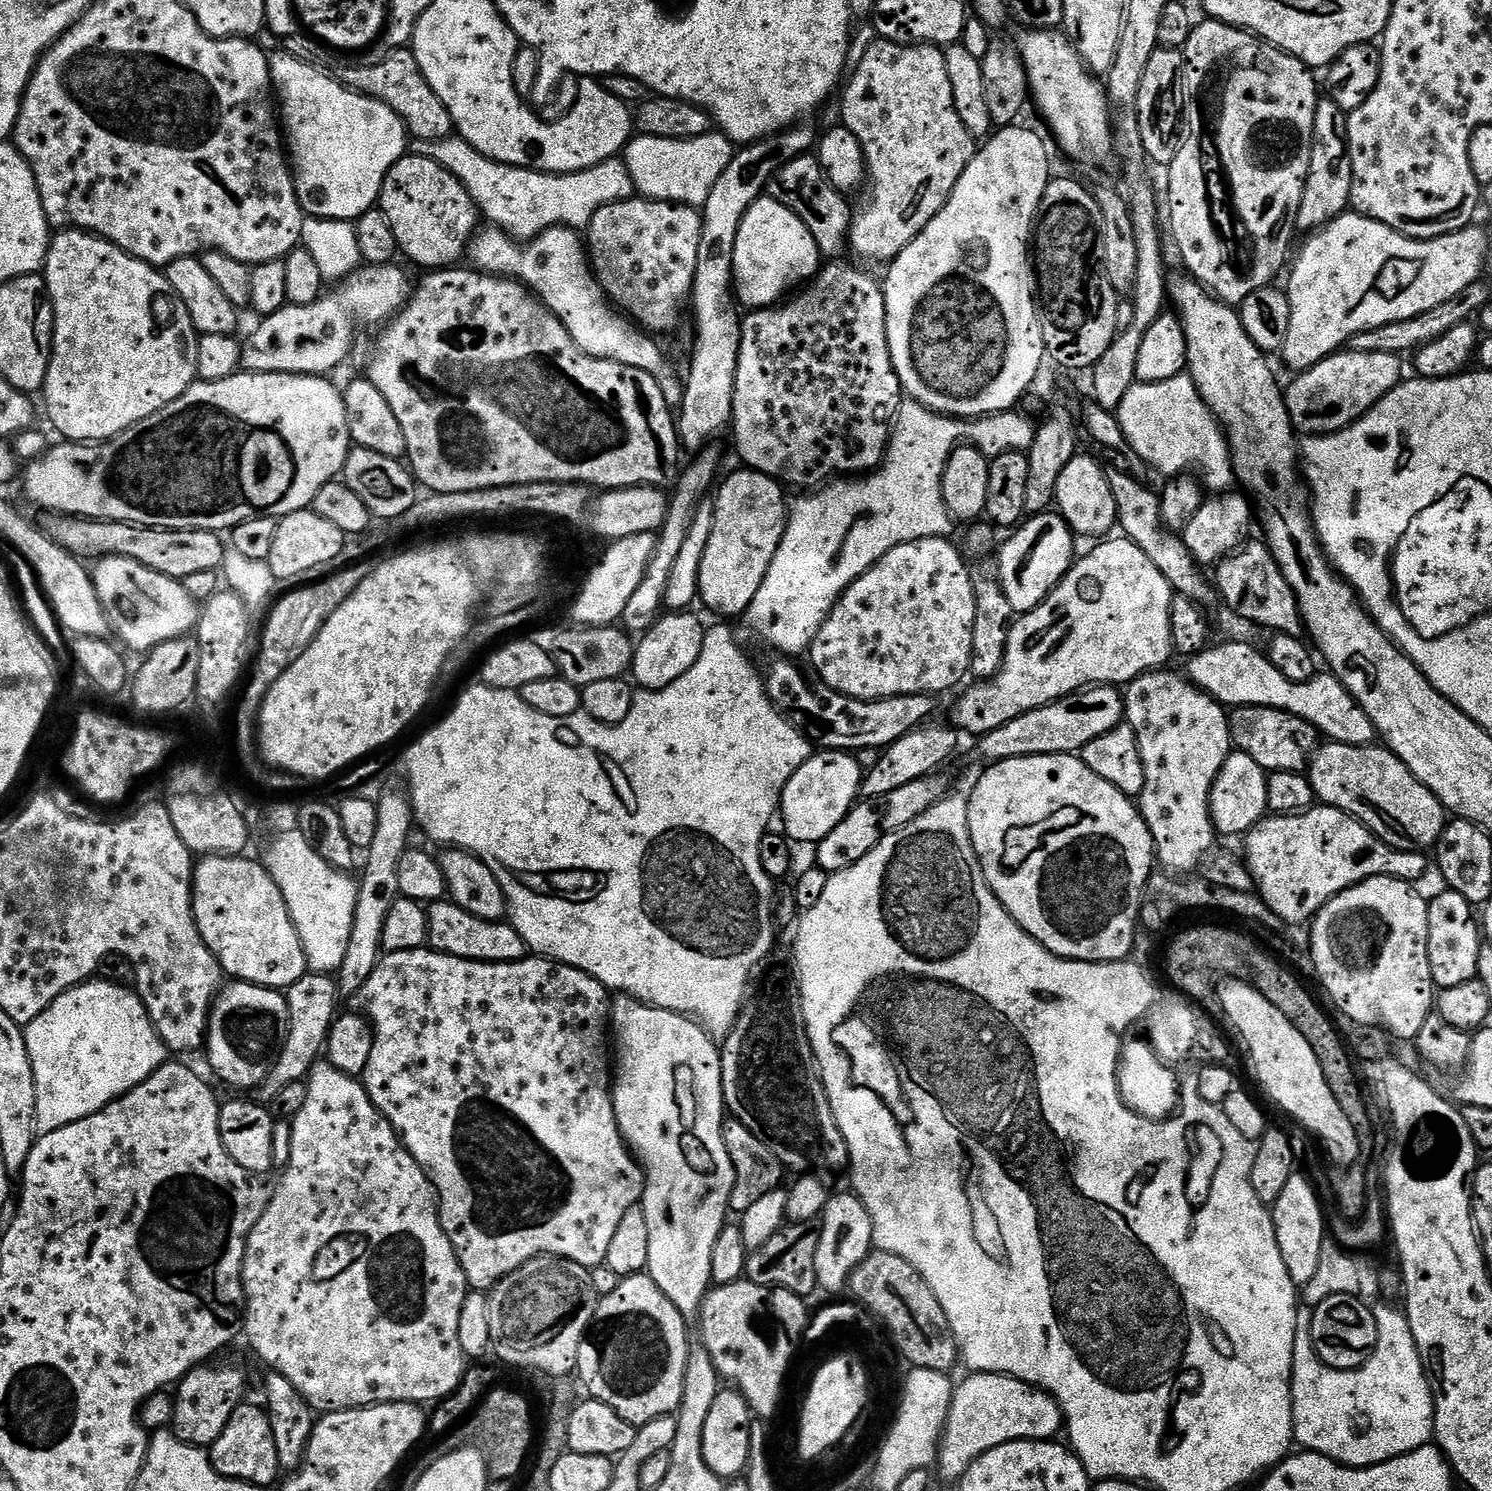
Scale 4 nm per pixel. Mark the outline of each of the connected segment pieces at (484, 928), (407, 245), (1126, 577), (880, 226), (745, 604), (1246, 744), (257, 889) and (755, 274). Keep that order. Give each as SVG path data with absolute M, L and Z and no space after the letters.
M448 898L431 901L426 911L428 914L427 947L435 951L467 960L483 960L485 964L511 964L514 960L525 959L525 942L511 923L483 920L462 910L462 906L453 904Z
M405 154L390 169L380 191L378 206L384 211L386 218L390 218L390 230L394 230L397 249L403 255L405 252L414 263L421 264L424 270L444 270L455 265L459 261L456 259L465 255L468 242L478 228L478 209L464 185L454 174L450 174L450 170L438 166L438 162L425 156Z
M1108 538L1103 542L1097 543L1100 545L1093 552L1086 553L1081 560L1079 557L1073 563L1072 568L1062 577L1057 588L1039 606L1034 610L1017 615L1013 619L1012 628L1008 631L1004 661L999 670L997 670L996 675L990 680L973 683L971 685L973 688L966 689L961 694L960 701L952 708L953 721L951 720L951 723L961 733L969 732L973 738L985 736L990 730L998 730L998 726L1006 726L1006 722L1010 722L1014 718L1018 718L1035 708L1053 704L1055 700L1069 696L1072 692L1079 692L1080 689L1089 686L1127 686L1144 672L1154 672L1163 669L1167 665L1164 663L1170 658L1173 659L1174 649L1172 646L1172 635L1170 634L1170 606L1172 605L1174 593L1170 582L1164 577L1162 570L1158 570L1158 566L1154 566L1154 562L1150 562L1150 558L1146 558L1146 554L1142 554L1142 550L1135 542L1127 538L1119 538L1120 540L1112 539Z
M877 38L869 49L866 50L865 57L858 65L857 72L847 77L844 88L844 101L840 104L840 112L844 115L842 120L843 127L849 128L858 138L858 142L864 151L864 163L866 165L866 184L872 187L872 196L868 196L861 202L860 208L855 209L852 217L852 224L848 228L848 244L860 256L865 256L868 260L884 260L891 262L896 259L898 253L910 242L917 234L929 224L946 206L948 195L954 190L958 178L966 170L966 166L976 157L978 151L977 141L962 126L962 118L958 118L958 110L954 110L954 90L950 90L950 74L946 74L946 58L943 51L935 44L895 44L893 40L882 40Z
M740 471L744 472L725 478L714 499L710 542L706 542L700 563L699 599L720 618L743 617L747 613L758 586L762 586L762 578L766 578L766 570L770 570L770 562L774 562L790 511L786 500L784 504L781 481L761 472Z
M1236 706L1231 709L1228 729L1233 745L1239 751L1250 754L1250 758L1254 758L1254 762L1268 772L1303 773L1318 747L1318 733L1314 725L1286 710L1266 706Z
M243 855L238 856L206 856L203 857L195 865L192 874L192 913L196 919L198 926L198 934L202 934L202 942L206 942L206 946L214 954L214 958L219 962L221 969L225 973L228 972L229 977L235 978L237 981L245 984L257 984L263 988L275 988L277 990L286 990L294 982L298 982L298 978L302 978L308 972L308 959L304 953L302 942L298 938L298 930L294 926L294 922L290 918L290 910L286 906L286 902L282 898L282 890L278 890L278 886L272 880L267 867L263 863L260 864L256 860L244 860Z
M771 198L758 199L750 206L750 210L746 210L738 226L732 263L734 292L739 303L741 300L745 304L745 309L773 307L797 286L811 280L821 267L820 247L798 214Z

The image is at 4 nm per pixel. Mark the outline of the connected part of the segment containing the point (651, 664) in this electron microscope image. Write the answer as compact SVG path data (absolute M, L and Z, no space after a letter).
M692 610L669 611L661 615L649 632L643 633L635 641L630 676L637 689L645 692L662 690L670 686L670 682L678 682L678 678L682 678L682 674L686 674L686 670L698 662L698 654L702 654L706 624L694 613Z

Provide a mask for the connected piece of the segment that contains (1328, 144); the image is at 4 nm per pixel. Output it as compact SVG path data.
M1321 99L1314 114L1309 176L1306 178L1301 205L1298 206L1295 227L1300 230L1323 228L1331 220L1349 211L1353 178L1354 170L1348 153L1348 113L1335 101Z

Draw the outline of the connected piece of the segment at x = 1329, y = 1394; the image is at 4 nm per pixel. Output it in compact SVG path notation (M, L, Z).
M1388 1304L1371 1305L1378 1326L1378 1342L1371 1358L1360 1368L1343 1372L1327 1368L1316 1356L1312 1345L1312 1308L1297 1307L1292 1363L1292 1413L1295 1443L1301 1449L1317 1452L1344 1467L1368 1468L1425 1447L1436 1431L1436 1407L1432 1401L1432 1385L1420 1361L1420 1351L1408 1325L1407 1315Z

